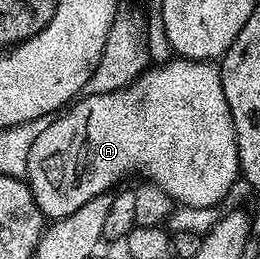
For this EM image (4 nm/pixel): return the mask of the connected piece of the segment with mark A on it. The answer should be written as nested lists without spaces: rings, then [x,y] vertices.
[[[172,58],[166,64],[150,66],[145,69],[137,80],[128,88],[123,88],[121,92],[112,94],[96,94],[95,96],[83,95],[75,99],[61,114],[55,115],[50,121],[48,130],[40,133],[40,138],[32,145],[32,150],[28,150],[26,159],[25,181],[32,190],[32,198],[36,198],[36,206],[42,211],[43,217],[51,221],[64,218],[72,214],[72,210],[80,210],[84,202],[92,202],[100,194],[114,190],[114,187],[125,178],[129,172],[138,172],[141,168],[146,168],[154,160],[154,144],[150,141],[150,116],[146,113],[146,108],[142,105],[142,96],[166,96],[166,180],[164,187],[167,195],[179,205],[188,207],[214,208],[229,194],[234,188],[234,183],[240,180],[240,169],[238,166],[238,143],[236,142],[236,130],[232,122],[232,114],[228,110],[228,98],[224,98],[224,82],[222,81],[222,70],[217,63],[208,60],[187,60],[185,58]]]

